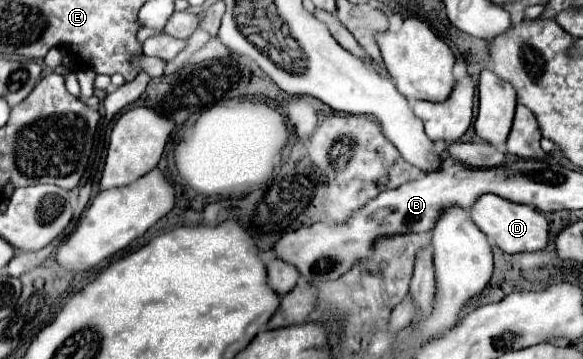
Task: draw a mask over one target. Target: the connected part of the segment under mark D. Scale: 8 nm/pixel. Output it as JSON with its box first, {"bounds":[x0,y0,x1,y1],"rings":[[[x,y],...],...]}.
{"bounds":[471,195,549,253],"rings":[[[483,195],[471,207],[471,217],[475,225],[487,235],[491,245],[499,247],[505,253],[521,253],[521,251],[539,251],[549,243],[549,221],[535,209],[527,205],[515,205],[497,195]]]}

